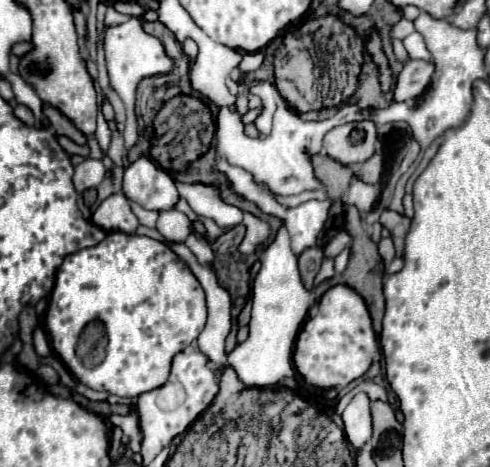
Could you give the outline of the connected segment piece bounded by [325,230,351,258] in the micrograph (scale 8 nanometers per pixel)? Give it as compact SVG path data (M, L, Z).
M343 230L343 232L339 232L327 246L325 246L325 256L327 258L335 258L345 246L349 246L351 244L351 236Z

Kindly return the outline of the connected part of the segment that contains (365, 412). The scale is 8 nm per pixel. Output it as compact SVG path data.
M357 394L351 404L343 412L343 430L347 442L355 448L361 450L365 442L371 438L371 402L367 394Z

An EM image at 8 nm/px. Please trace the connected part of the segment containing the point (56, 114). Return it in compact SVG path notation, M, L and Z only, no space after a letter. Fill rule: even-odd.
M44 104L42 111L49 119L51 126L53 125L58 136L69 136L70 139L74 140L78 144L84 144L87 142L85 135L77 130L77 128L70 123L71 121L68 118L65 118L59 110L48 104Z

